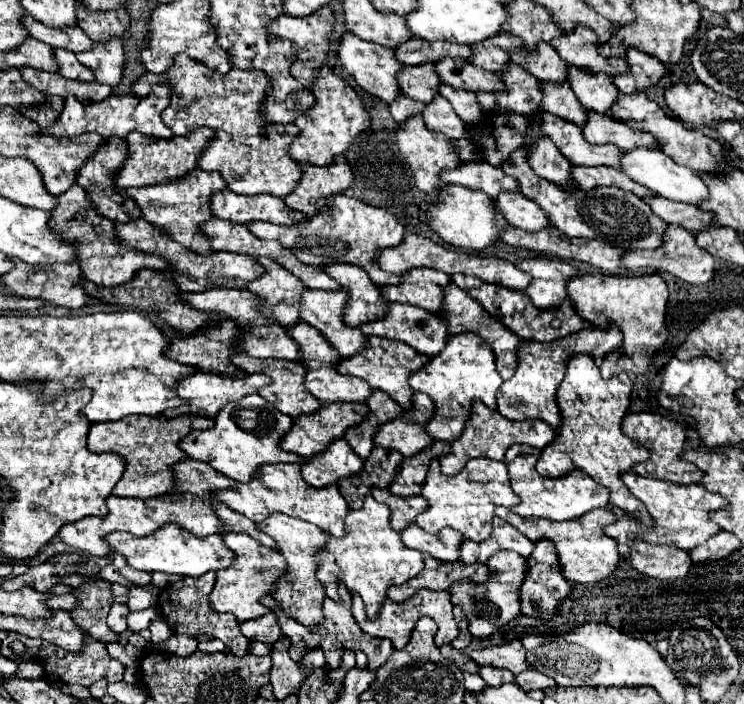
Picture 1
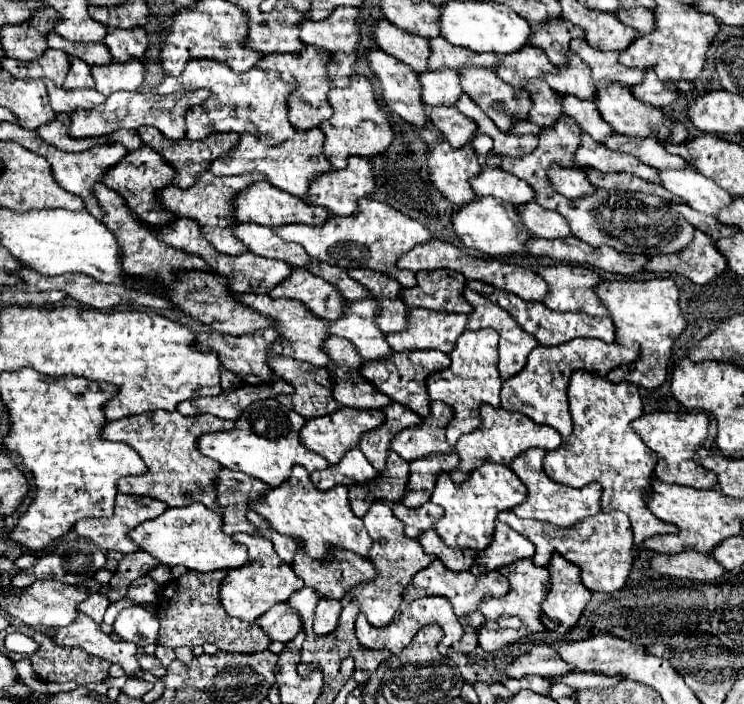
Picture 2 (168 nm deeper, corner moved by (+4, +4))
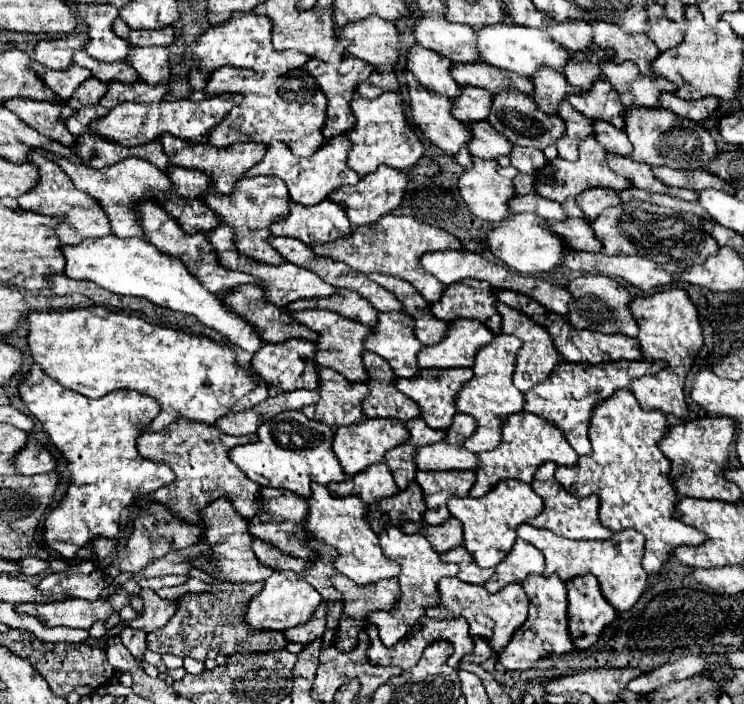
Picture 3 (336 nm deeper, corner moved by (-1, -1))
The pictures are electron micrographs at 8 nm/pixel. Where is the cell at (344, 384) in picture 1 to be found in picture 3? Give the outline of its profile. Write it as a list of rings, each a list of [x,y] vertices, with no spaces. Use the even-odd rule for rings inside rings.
[[[365,350],[363,364],[367,368],[369,394],[361,402],[361,410],[367,418],[395,418],[407,422],[419,416],[417,404],[393,386],[395,374],[381,356]]]

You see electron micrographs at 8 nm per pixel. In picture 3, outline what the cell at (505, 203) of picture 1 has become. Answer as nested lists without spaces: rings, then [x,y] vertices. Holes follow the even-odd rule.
[[[583,218],[555,220],[549,222],[549,228],[553,228],[553,232],[565,240],[569,250],[585,250],[585,252],[601,250],[601,242],[595,238],[593,228]]]

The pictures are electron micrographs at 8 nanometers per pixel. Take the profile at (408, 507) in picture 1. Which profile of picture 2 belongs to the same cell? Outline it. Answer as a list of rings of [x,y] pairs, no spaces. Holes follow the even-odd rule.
[[[430,501],[418,509],[408,509],[402,503],[390,503],[388,507],[392,509],[394,517],[404,523],[404,533],[412,539],[416,539],[420,533],[428,529],[434,529],[434,523],[444,517],[444,509]]]

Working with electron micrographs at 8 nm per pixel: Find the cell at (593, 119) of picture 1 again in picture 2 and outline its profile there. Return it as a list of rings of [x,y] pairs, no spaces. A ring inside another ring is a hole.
[[[614,133],[606,139],[606,147],[612,149],[612,151],[628,153],[628,155],[640,159],[644,165],[650,165],[654,169],[684,169],[684,167],[690,167],[690,163],[684,161],[682,157],[668,153],[658,139],[624,139],[622,135]]]

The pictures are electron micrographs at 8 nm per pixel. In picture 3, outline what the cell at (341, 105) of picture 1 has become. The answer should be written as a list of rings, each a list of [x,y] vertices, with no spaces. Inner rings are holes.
[[[383,92],[379,98],[355,98],[353,104],[355,114],[355,126],[345,132],[345,136],[351,140],[351,152],[347,158],[349,168],[353,168],[359,176],[365,176],[369,172],[375,172],[379,164],[403,170],[411,168],[421,156],[423,156],[423,144],[417,138],[415,130],[407,124],[403,114],[403,96],[397,92]]]

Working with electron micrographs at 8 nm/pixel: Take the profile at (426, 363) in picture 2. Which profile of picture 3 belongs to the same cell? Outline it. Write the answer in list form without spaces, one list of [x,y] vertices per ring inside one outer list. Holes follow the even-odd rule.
[[[421,368],[421,372],[417,372],[417,376],[413,376],[413,380],[405,380],[405,378],[397,378],[395,380],[395,388],[399,392],[403,392],[405,396],[409,396],[413,402],[417,402],[419,410],[421,410],[421,418],[437,430],[447,430],[453,416],[455,416],[455,404],[453,398],[459,392],[459,388],[473,376],[471,368],[455,368],[455,370],[445,370],[445,372],[433,372],[433,368]]]

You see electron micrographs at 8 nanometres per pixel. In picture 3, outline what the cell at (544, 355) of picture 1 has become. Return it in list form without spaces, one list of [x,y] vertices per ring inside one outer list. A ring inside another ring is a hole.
[[[637,360],[637,362],[621,362],[621,364],[569,364],[561,362],[551,372],[549,378],[545,378],[541,384],[535,384],[529,392],[523,392],[525,396],[525,410],[537,414],[549,422],[553,422],[567,438],[567,442],[575,448],[579,456],[591,452],[591,442],[587,438],[589,428],[589,416],[595,404],[601,400],[607,400],[615,390],[627,388],[631,378],[657,374],[663,370],[663,362],[649,362],[649,360]]]

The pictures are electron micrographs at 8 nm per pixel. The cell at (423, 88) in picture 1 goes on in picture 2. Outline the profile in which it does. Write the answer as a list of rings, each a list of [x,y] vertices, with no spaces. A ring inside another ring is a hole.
[[[428,71],[420,75],[420,83],[426,107],[454,107],[456,101],[464,95],[458,71]]]

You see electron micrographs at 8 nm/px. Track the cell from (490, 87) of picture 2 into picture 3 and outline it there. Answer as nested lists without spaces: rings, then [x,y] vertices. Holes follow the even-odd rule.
[[[501,92],[501,96],[493,98],[493,112],[489,112],[489,124],[493,124],[493,128],[497,128],[497,132],[501,132],[511,144],[519,144],[519,146],[533,146],[533,148],[547,148],[551,144],[555,144],[555,140],[559,136],[563,136],[565,132],[565,124],[559,116],[541,112],[535,104],[535,100],[531,100],[531,96],[521,94],[521,92]]]

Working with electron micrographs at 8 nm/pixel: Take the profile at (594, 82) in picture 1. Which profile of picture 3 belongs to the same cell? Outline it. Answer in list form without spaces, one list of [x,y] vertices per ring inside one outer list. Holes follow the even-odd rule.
[[[629,106],[625,108],[625,132],[633,144],[633,152],[629,154],[631,160],[635,162],[645,162],[651,166],[669,166],[669,168],[701,168],[707,170],[707,164],[715,158],[717,154],[717,146],[715,140],[711,138],[711,134],[707,132],[707,128],[703,128],[703,124],[693,122],[693,120],[679,120],[677,116],[673,116],[673,112],[665,110],[665,108],[641,108],[641,106]]]

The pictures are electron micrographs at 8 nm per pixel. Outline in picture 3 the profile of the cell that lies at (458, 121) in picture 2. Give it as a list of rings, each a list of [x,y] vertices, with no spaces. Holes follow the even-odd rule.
[[[481,120],[477,124],[467,124],[473,132],[473,140],[469,142],[469,154],[475,158],[497,158],[499,154],[509,154],[511,142],[501,136],[489,122]]]

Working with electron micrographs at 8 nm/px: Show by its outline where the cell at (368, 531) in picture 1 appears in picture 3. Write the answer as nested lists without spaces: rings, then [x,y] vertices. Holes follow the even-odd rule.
[[[385,528],[385,532],[381,532],[381,536],[379,536],[379,542],[381,542],[385,556],[401,566],[401,572],[397,576],[399,588],[401,588],[401,600],[397,600],[393,612],[369,614],[369,622],[379,628],[379,638],[387,646],[393,646],[399,638],[403,638],[409,630],[413,630],[417,620],[425,614],[427,606],[437,604],[437,582],[443,576],[455,576],[457,564],[439,560],[439,554],[431,548],[431,544],[425,540],[425,536],[405,534],[399,528]]]

